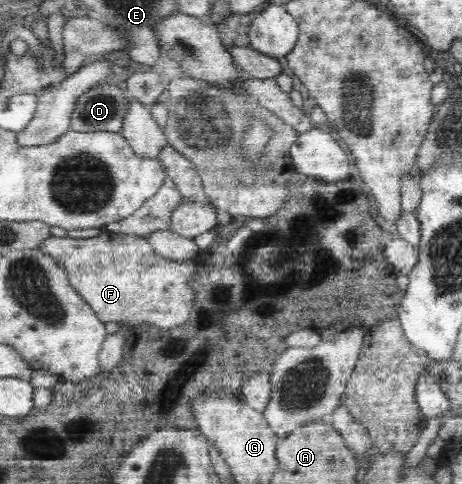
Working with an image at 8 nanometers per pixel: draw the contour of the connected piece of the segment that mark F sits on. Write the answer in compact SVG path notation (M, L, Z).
M109 231L93 238L83 239L51 235L40 244L39 249L63 265L68 272L72 287L84 296L87 304L104 323L122 323L131 329L151 326L168 330L187 322L190 317L195 295L189 284L194 272L193 261L167 260L155 252L147 239Z

